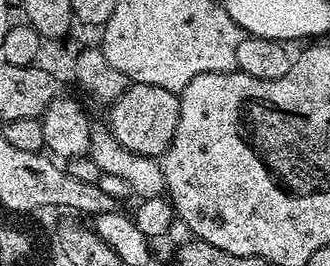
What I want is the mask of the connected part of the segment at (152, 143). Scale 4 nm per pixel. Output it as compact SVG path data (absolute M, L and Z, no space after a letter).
M130 84L123 87L122 95L109 105L110 125L108 131L120 146L141 156L161 157L172 142L176 122L180 120L179 93L164 90L164 86Z

